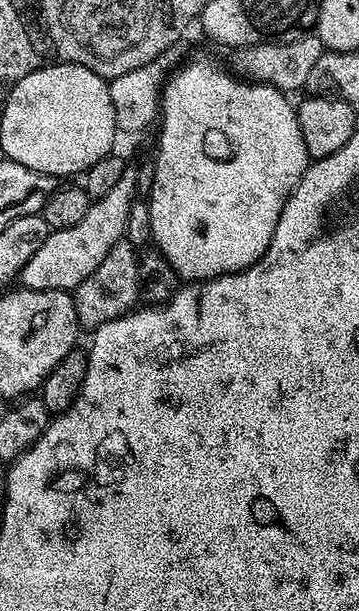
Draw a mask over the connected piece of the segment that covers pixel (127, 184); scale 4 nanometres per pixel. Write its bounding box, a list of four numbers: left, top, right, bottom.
[18,167,137,290]

